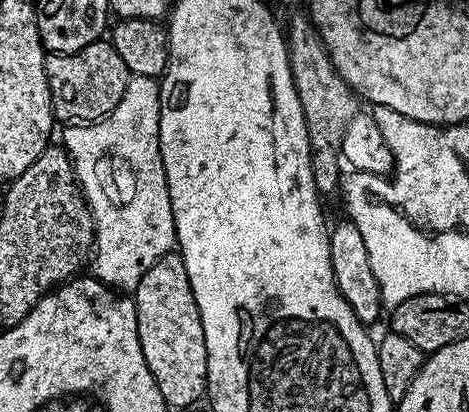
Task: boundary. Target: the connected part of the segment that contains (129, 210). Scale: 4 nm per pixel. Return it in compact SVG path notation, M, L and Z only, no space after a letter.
M131 76L128 82L128 90L124 90L124 98L116 102L114 109L102 120L96 120L92 124L79 124L65 129L60 140L61 147L65 148L70 161L74 163L74 177L78 180L78 187L82 189L86 203L90 205L90 213L94 219L94 251L92 253L93 275L102 283L110 285L115 290L132 290L144 278L144 274L153 264L161 258L165 252L175 247L174 215L172 214L172 202L168 198L168 182L164 174L164 162L160 158L160 84L153 76Z

